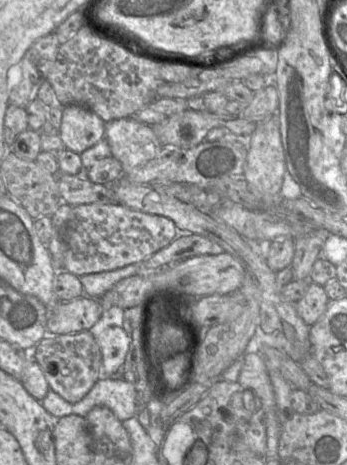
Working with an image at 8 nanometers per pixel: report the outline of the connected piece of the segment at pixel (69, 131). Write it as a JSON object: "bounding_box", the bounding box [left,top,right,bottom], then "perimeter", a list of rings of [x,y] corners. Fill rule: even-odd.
{"bounding_box":[58,104,105,154],"perimeter":[[[70,104],[62,107],[58,135],[66,149],[81,154],[105,137],[105,124],[89,108]]]}

